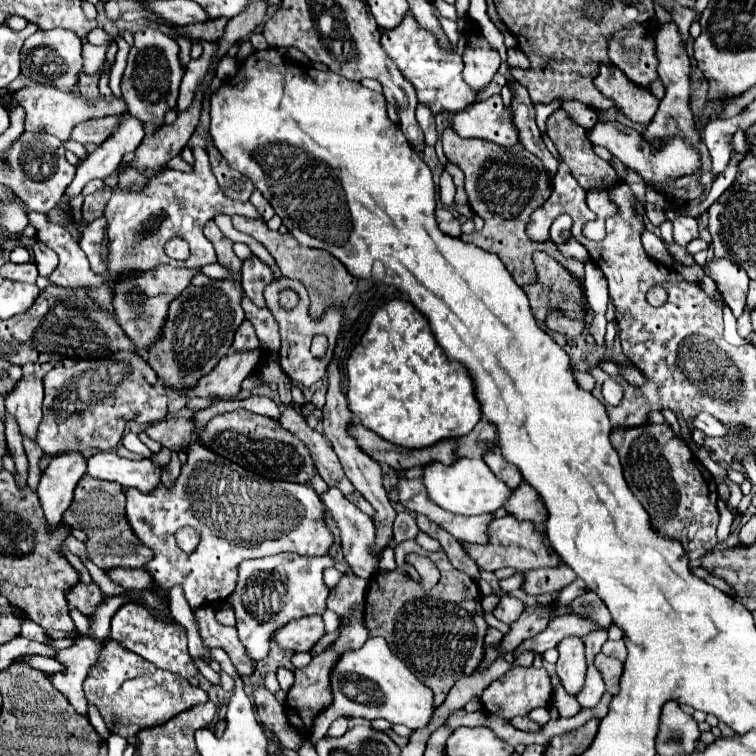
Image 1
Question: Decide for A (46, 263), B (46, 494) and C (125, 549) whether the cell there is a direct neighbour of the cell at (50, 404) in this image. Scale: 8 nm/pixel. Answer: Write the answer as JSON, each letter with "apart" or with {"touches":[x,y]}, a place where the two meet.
{"A":"apart","B":{"touches":[69,448]},"C":"apart"}

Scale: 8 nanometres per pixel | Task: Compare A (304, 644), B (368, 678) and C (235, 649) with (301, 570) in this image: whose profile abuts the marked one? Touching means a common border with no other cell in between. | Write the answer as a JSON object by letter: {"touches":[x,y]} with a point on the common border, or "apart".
{"A":{"touches":[294,618]},"B":"apart","C":{"touches":[244,646]}}

